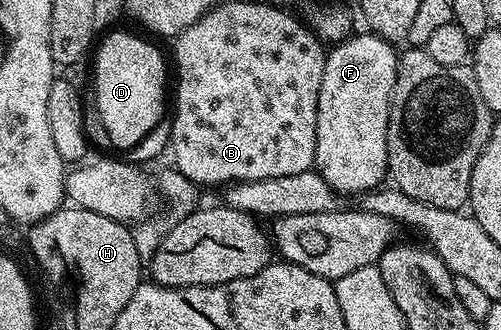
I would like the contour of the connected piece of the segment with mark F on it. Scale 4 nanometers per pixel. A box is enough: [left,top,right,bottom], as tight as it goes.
[314,32,400,194]

